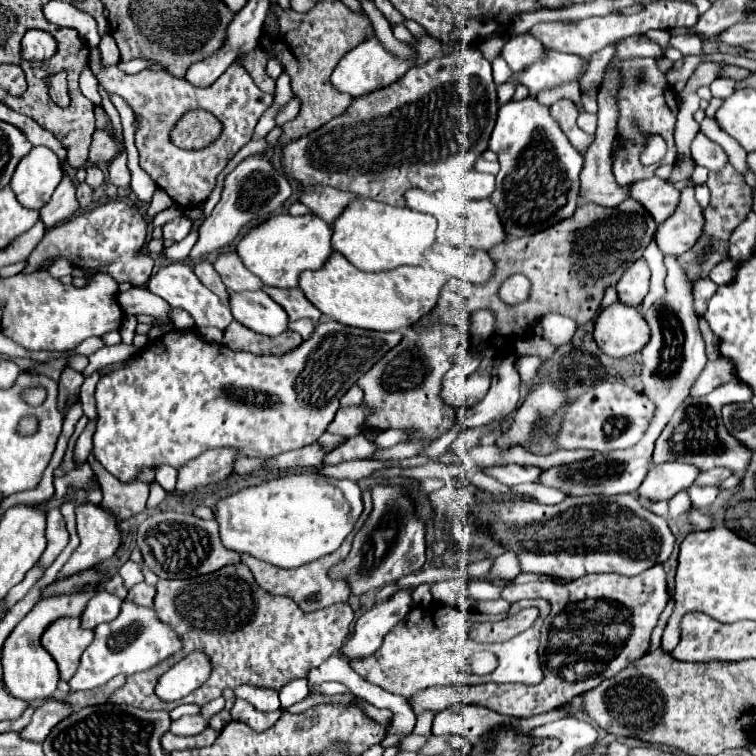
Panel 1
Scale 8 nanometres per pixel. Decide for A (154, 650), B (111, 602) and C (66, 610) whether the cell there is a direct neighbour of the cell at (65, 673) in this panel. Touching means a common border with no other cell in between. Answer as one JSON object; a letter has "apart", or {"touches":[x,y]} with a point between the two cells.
{"A":{"touches":[82,654]},"B":{"touches":[82,626]},"C":{"touches":[46,650]}}

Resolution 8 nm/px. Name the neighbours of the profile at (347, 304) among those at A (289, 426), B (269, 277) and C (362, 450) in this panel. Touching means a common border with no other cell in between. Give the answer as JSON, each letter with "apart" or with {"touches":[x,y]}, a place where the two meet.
{"A":{"touches":[360,327]},"B":{"touches":[313,269]},"C":"apart"}

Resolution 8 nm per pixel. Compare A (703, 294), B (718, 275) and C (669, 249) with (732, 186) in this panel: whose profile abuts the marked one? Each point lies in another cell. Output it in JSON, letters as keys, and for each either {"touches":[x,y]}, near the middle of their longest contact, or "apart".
{"A":{"touches":[699,278]},"B":{"touches":[716,265]},"C":{"touches":[700,234]}}

